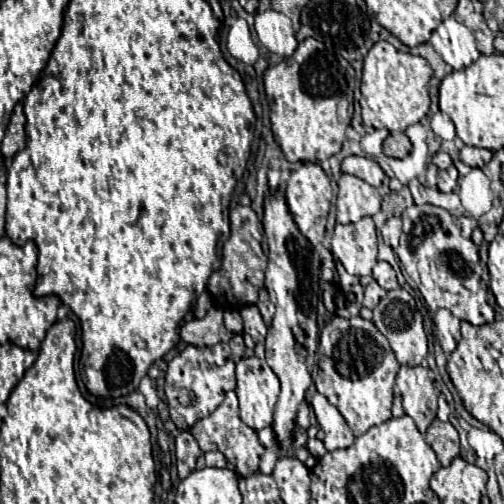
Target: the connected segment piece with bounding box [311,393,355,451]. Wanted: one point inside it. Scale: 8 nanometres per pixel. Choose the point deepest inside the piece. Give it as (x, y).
(338, 435)

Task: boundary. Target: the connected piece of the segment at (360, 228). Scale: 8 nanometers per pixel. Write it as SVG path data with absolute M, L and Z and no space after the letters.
M371 217L357 223L335 225L331 253L351 275L371 275L377 263L377 233Z

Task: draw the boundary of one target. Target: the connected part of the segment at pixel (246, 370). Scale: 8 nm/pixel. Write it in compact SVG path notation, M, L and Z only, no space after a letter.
M243 357L237 363L237 389L241 421L255 431L273 425L279 395L279 379L259 357Z

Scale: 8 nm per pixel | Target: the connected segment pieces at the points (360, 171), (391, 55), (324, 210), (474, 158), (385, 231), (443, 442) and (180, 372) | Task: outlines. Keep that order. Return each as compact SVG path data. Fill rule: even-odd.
M355 155L343 159L343 163L341 163L341 173L359 177L359 179L363 179L365 183L369 183L369 185L373 185L373 187L379 187L381 181L385 179L385 173L383 173L383 169L377 165L377 161L367 159L367 157L355 157Z
M375 43L365 61L359 101L363 124L375 128L386 128L391 131L405 131L405 127L419 123L429 113L429 79L433 71L429 63L411 53L397 51L391 43Z
M303 163L301 167L291 171L291 179L287 181L287 205L289 211L301 229L301 233L313 243L321 243L325 237L325 223L327 223L327 213L329 213L329 197L331 197L331 183L327 173L321 169L317 163Z
M463 147L461 149L461 161L469 167L479 167L483 169L491 161L491 151L489 149L479 149L479 147Z
M392 217L390 219L387 219L383 227L381 227L381 235L383 236L383 241L385 241L387 245L390 245L393 249L396 249L398 247L401 234L401 218ZM388 240L390 240L390 242L387 242Z
M435 419L425 433L425 441L433 447L443 467L447 467L455 457L459 457L459 435L449 421L443 423Z
M219 343L203 349L187 345L179 355L169 361L163 389L169 403L169 415L175 427L183 431L191 429L197 421L211 415L221 405L227 391L235 389L235 363L231 359L229 345Z

